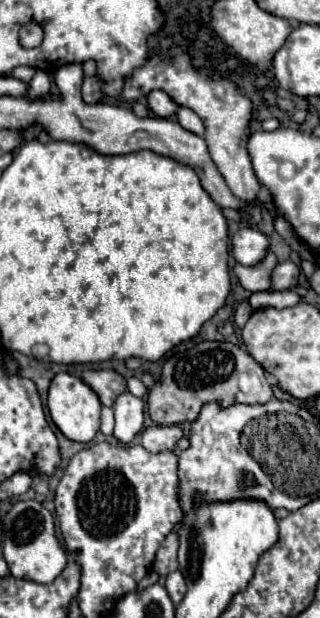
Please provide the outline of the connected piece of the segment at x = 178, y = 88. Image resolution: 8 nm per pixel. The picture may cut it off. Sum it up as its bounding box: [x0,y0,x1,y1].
[123,48,261,202]

